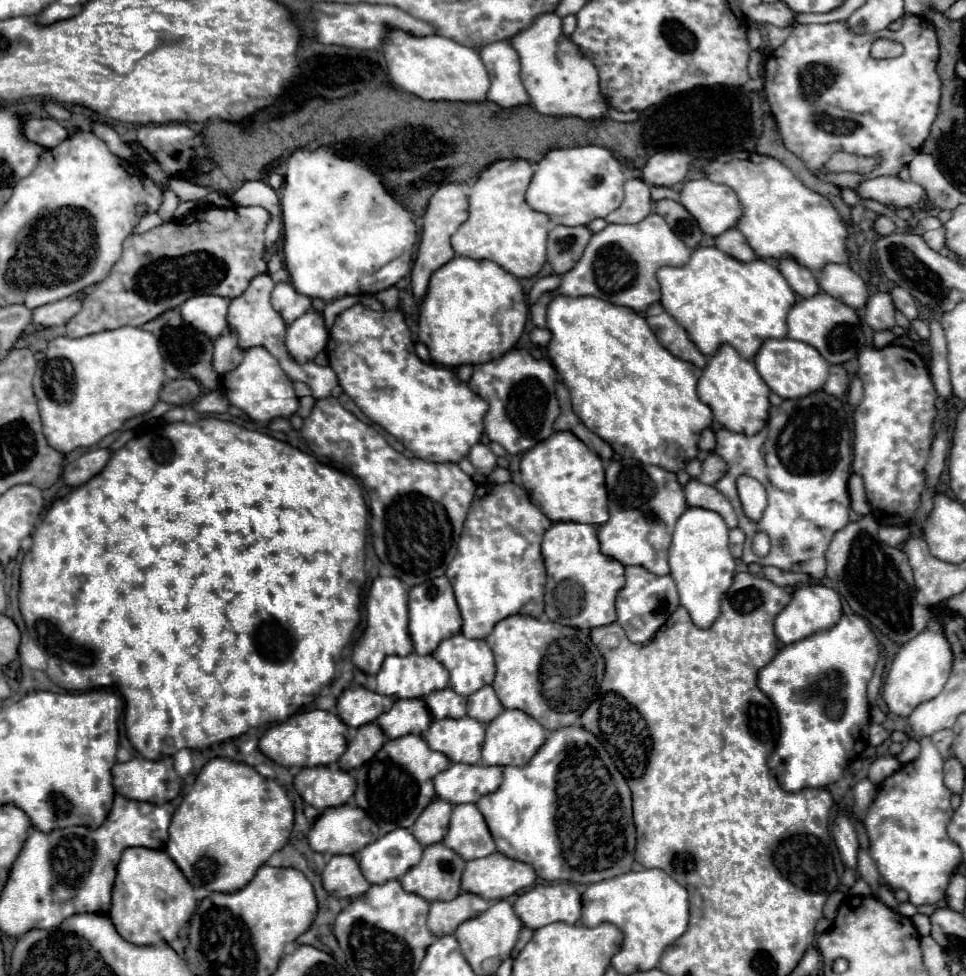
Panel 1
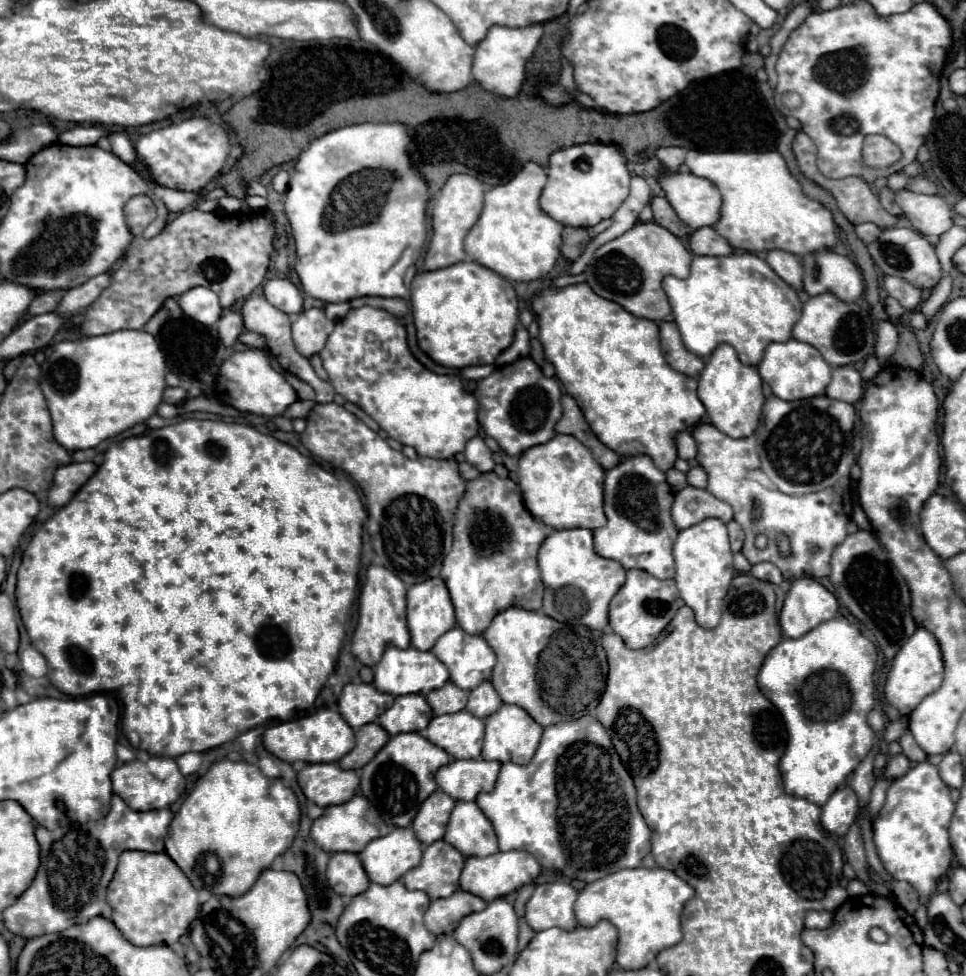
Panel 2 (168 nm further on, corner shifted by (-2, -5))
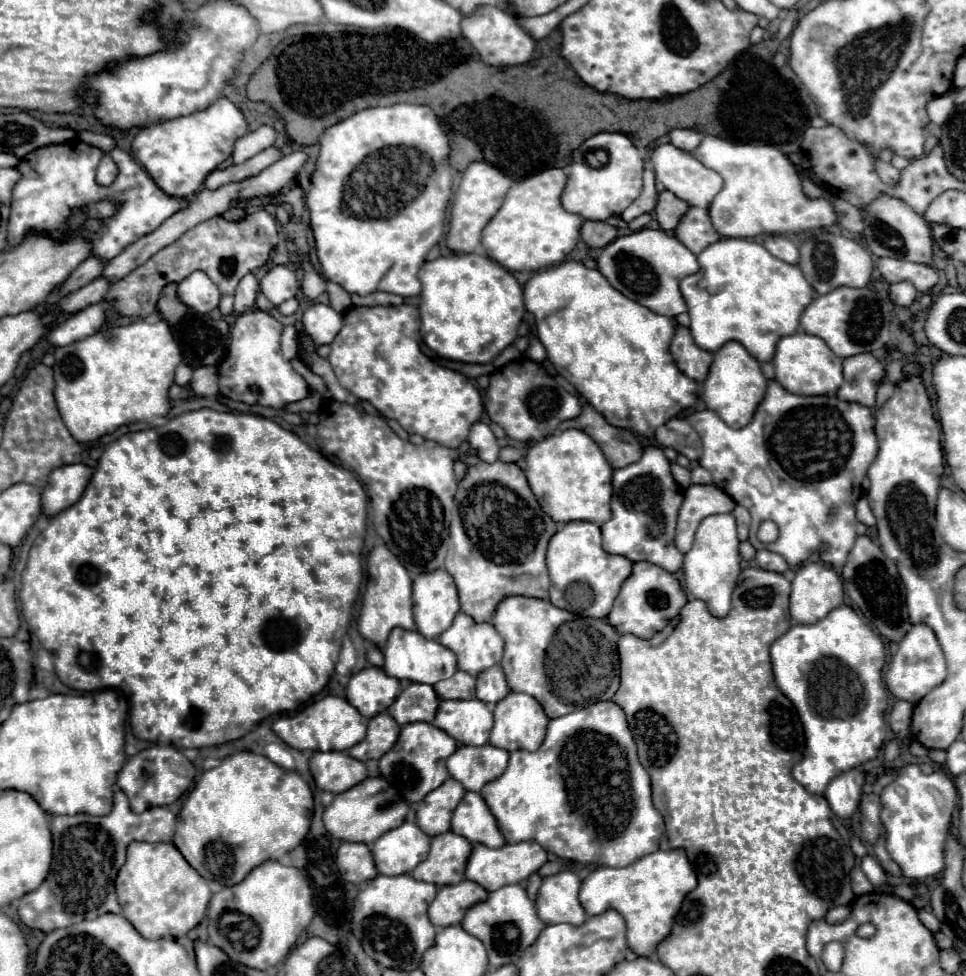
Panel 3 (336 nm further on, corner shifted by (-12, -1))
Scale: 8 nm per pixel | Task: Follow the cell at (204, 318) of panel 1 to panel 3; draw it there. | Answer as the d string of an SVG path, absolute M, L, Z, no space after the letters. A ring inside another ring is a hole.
M202 271L192 273L178 285L178 297L198 313L212 313L220 303L218 285Z

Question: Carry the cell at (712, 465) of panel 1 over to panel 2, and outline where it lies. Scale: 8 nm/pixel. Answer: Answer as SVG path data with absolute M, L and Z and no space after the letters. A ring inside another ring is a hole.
M692 467L688 473L686 473L686 479L688 479L688 485L692 485L692 487L700 487L700 489L704 489L706 487L706 483L708 483L708 475L706 475L706 471L702 469L702 467Z

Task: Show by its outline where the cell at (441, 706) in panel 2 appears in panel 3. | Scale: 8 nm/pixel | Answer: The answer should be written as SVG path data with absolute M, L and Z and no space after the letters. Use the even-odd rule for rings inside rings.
M456 671L450 679L434 685L440 699L472 699L476 691L476 679L464 671Z

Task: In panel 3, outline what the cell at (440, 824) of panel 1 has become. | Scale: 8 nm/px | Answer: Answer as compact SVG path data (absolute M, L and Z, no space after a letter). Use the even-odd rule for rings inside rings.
M452 777L444 781L440 789L428 793L428 797L424 797L424 801L420 801L416 807L416 823L420 825L420 829L424 829L424 833L428 833L430 837L450 831L452 813L464 793L464 787Z

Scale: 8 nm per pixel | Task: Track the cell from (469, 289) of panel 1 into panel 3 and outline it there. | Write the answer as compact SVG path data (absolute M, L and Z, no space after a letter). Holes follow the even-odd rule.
M448 255L426 261L418 273L422 283L420 317L422 339L440 357L462 363L492 363L518 337L518 325L524 317L524 293L516 277L486 255Z

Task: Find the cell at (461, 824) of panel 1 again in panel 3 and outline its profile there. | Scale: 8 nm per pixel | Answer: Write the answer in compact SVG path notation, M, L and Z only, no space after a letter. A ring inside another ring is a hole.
M468 791L462 797L452 817L452 831L466 837L470 843L482 843L488 847L504 845L496 817L490 813L480 793Z

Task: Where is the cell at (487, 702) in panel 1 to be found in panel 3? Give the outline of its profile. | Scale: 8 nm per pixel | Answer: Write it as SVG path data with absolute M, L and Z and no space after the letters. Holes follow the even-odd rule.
M494 665L478 675L476 683L476 697L488 705L496 705L496 701L502 701L510 693L504 671L500 665Z

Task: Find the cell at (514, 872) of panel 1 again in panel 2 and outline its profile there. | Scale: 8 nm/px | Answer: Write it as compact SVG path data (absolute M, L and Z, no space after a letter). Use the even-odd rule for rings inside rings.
M498 851L490 857L468 857L460 875L460 889L482 897L484 901L494 901L512 891L518 891L522 885L536 881L540 875L540 863L526 851Z

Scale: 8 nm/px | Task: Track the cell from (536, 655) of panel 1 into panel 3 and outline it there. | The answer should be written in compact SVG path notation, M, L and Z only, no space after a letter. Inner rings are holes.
M506 597L496 607L492 625L506 643L502 669L510 689L532 695L544 707L548 717L566 715L570 711L566 705L582 709L614 697L620 683L616 651L620 635L606 623L606 619L572 615L544 599Z

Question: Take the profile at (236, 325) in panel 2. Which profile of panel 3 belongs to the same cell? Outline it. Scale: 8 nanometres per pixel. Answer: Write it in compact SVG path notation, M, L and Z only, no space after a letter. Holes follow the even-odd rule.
M250 273L248 277L244 277L238 287L236 287L236 295L234 295L234 311L244 313L250 311L254 307L256 301L256 289L258 289L258 279Z

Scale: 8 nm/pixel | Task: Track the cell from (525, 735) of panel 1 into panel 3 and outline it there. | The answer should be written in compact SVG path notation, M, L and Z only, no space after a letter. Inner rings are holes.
M510 691L508 697L498 701L494 707L494 727L490 731L490 745L506 749L508 753L516 751L516 749L536 751L536 749L540 749L540 745L544 741L548 721L550 719L546 717L542 705L532 695Z

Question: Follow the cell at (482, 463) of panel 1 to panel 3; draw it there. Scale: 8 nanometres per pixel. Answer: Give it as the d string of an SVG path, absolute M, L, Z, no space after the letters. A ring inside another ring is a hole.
M476 423L476 425L472 425L468 443L470 443L470 447L478 453L478 457L480 457L482 461L486 461L486 463L498 461L500 445L498 445L494 433L490 431L490 427L488 427L486 423Z

